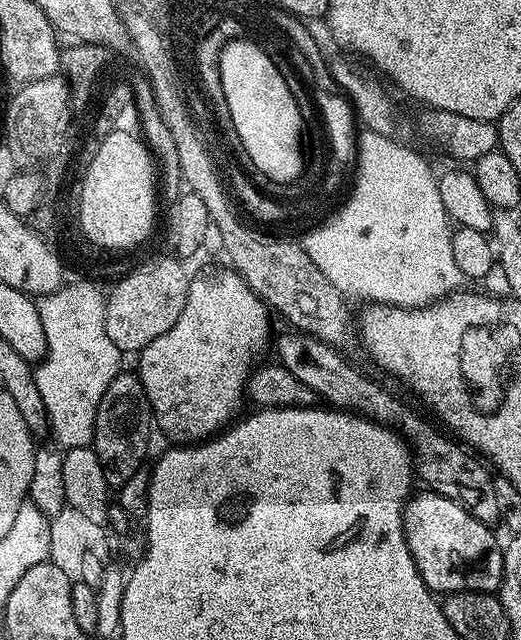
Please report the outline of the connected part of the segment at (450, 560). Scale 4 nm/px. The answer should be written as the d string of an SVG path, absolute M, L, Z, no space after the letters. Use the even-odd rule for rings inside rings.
M430 491L422 492L416 492L403 506L403 538L407 540L411 558L415 560L423 582L436 595L494 594L503 584L503 545L495 538L495 533L491 530L494 528L488 522L469 515L469 511L453 503L453 499L445 499L445 495Z

